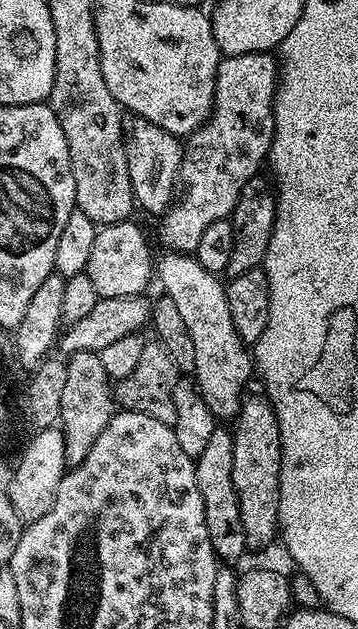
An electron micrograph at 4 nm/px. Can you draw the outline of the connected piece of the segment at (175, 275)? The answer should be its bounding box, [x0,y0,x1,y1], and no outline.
[155,251,255,419]

